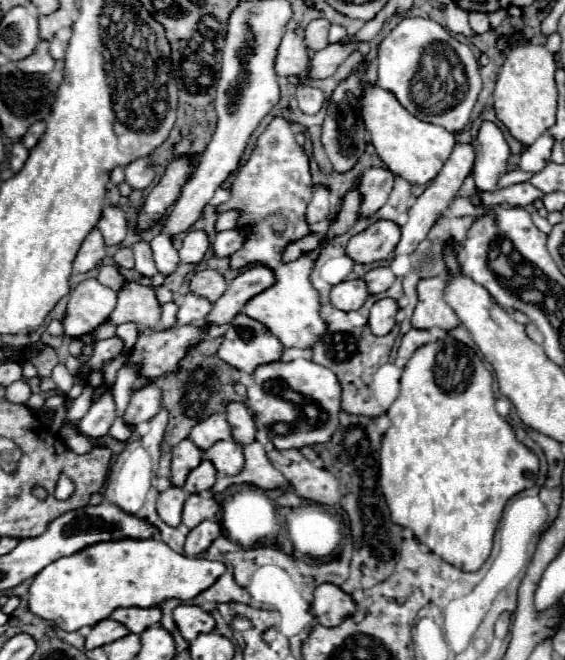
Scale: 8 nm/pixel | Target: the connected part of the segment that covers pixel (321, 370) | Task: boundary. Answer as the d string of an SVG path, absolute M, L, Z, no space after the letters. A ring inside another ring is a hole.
M273 361L253 371L253 383L247 387L247 407L269 429L273 445L283 449L301 449L303 445L327 443L339 427L341 385L333 371L313 361Z

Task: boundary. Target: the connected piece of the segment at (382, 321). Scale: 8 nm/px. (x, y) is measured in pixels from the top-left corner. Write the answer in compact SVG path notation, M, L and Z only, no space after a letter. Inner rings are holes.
M381 299L371 307L369 315L369 329L373 335L387 335L395 325L397 315L397 303L393 299Z

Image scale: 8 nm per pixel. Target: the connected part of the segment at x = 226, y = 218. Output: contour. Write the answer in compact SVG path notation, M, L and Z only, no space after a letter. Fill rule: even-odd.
M227 211L227 213L221 213L215 221L215 231L227 231L227 229L233 229L235 227L235 221L237 221L239 213L237 211Z

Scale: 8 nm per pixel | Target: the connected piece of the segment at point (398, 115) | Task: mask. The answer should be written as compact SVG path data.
M367 83L363 87L361 117L369 131L369 141L375 147L379 159L385 163L385 167L393 175L401 175L413 185L423 185L423 183L435 179L455 147L453 133L449 133L443 127L425 123L425 121L417 119L415 115L409 115L409 111L405 111L405 107L401 107L397 97L379 85Z

